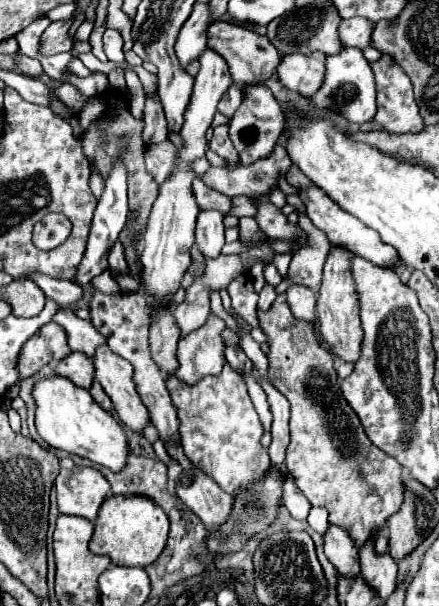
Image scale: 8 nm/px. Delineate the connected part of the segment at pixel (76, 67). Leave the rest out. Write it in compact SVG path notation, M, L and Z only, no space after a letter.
M73 57L71 63L67 65L67 73L69 73L69 75L77 75L77 77L87 77L95 72L89 71L89 69L79 61L79 57Z

